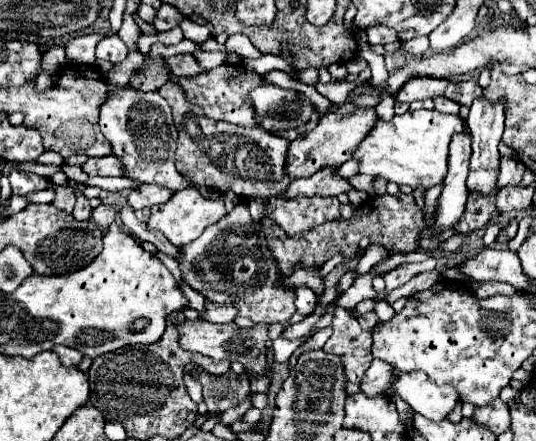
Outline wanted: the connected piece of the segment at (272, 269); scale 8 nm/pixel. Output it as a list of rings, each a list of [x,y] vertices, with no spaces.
[[[238,204],[228,216],[224,216],[216,224],[208,226],[206,232],[200,238],[196,238],[196,242],[184,244],[180,248],[178,264],[180,264],[180,272],[182,272],[184,282],[192,290],[200,292],[206,298],[206,302],[230,304],[238,310],[238,316],[248,316],[256,324],[258,322],[264,322],[264,324],[286,322],[296,312],[296,304],[294,304],[296,294],[294,294],[292,288],[286,288],[280,282],[280,270],[278,270],[278,264],[276,264],[276,258],[272,256],[272,252],[266,244],[264,228],[258,222],[252,220],[246,204]]]

